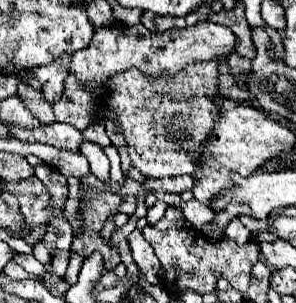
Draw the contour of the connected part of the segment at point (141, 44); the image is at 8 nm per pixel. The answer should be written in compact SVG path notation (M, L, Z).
M200 22L188 28L174 28L166 32L150 32L142 24L126 26L126 24L112 24L102 26L94 30L92 42L70 56L68 72L78 76L82 86L88 86L90 90L106 82L118 72L126 72L130 68L138 68L146 76L164 76L164 74L176 74L184 70L184 66L192 62L204 62L212 60L214 56L228 56L232 54L232 46L236 44L236 38L232 38L232 30L226 30L226 26L212 24L212 22Z

